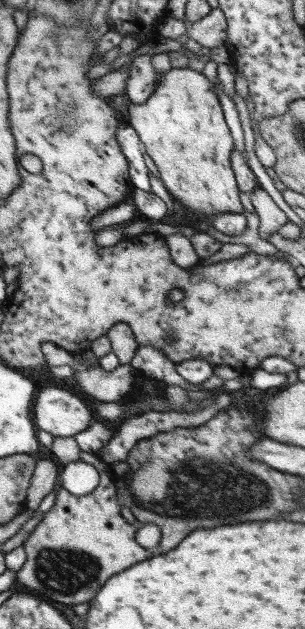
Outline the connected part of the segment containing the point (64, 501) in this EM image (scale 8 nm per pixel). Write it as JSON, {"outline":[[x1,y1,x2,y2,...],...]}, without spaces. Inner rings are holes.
{"outline":[[83,452,83,463,93,465,99,472,97,488,85,495,73,495,60,483,62,470,58,470,53,487,57,490,55,504,43,514,22,547,26,561,17,572,19,587,31,591,41,599,56,601,63,605,77,605,93,599,93,595,103,587,111,575,131,567,137,561,151,557,151,551,141,549,135,541,139,527,129,524,121,516,121,506,117,497,116,482,119,470,103,461,97,453]]}

